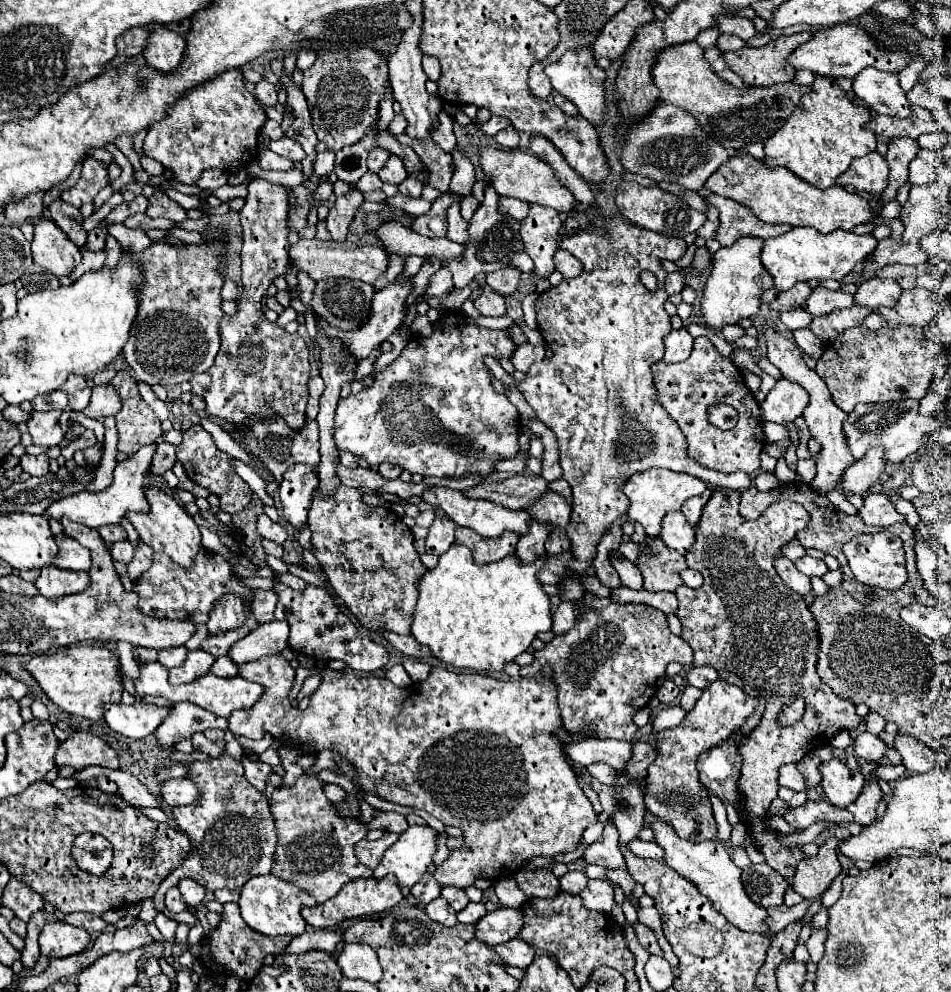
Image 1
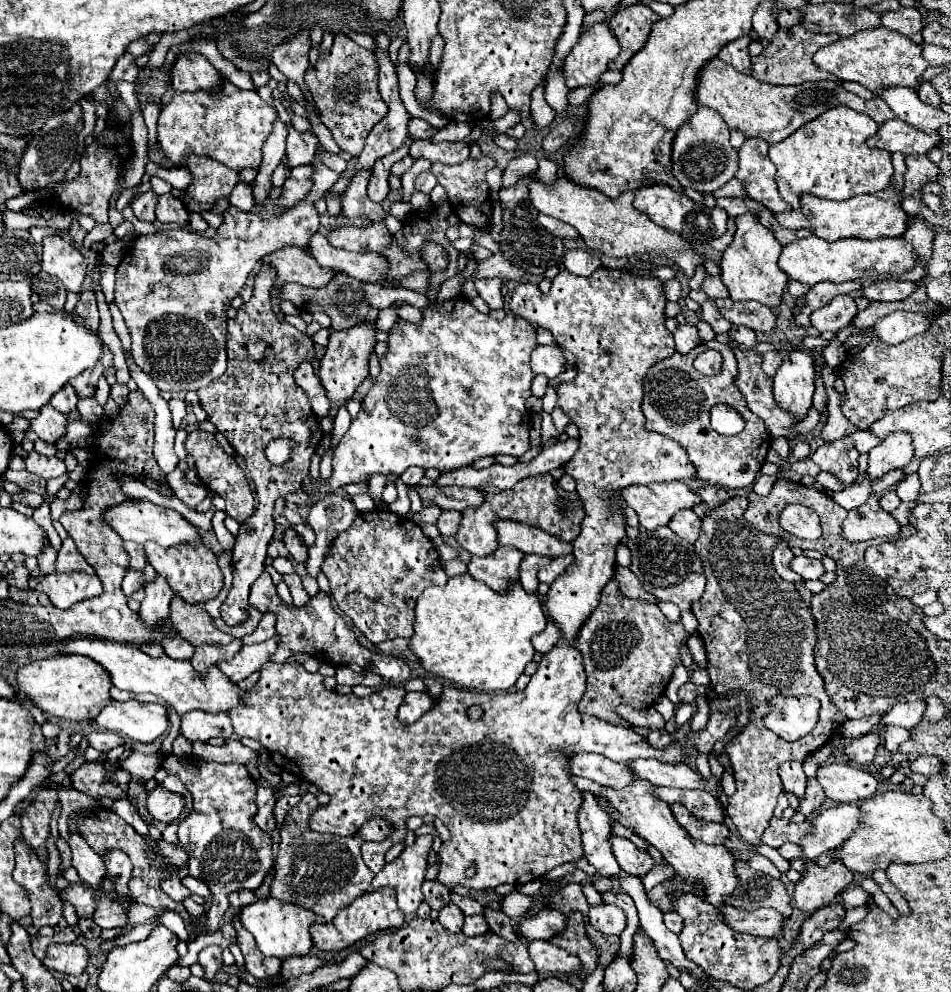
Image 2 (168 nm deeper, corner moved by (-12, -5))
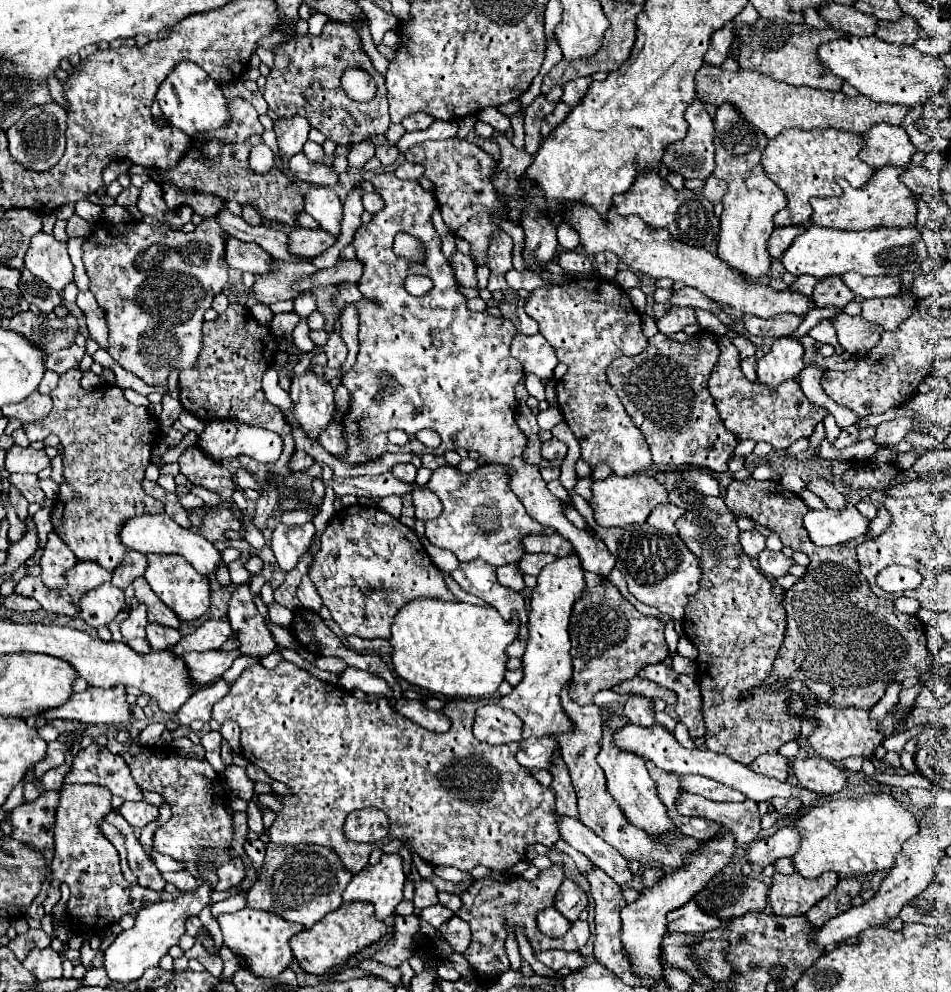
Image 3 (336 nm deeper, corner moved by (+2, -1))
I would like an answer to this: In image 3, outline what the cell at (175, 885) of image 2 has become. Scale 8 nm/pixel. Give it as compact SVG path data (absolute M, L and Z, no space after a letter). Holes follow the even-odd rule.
M110 812L106 816L106 822L118 826L118 830L122 830L124 838L126 838L126 848L128 848L128 862L130 862L130 870L136 874L138 884L150 890L162 890L166 886L164 878L160 876L156 864L152 860L148 860L148 856L144 854L142 846L138 844L132 826L126 826L126 822L122 822L122 818L118 818L118 814Z

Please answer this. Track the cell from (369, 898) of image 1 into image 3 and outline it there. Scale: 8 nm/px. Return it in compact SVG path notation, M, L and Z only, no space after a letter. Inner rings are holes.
M344 902L334 914L328 914L320 922L316 922L310 930L304 930L290 938L290 948L300 968L308 974L328 974L334 966L346 964L360 950L376 944L386 934L386 924L374 918L374 908L366 906L366 902Z

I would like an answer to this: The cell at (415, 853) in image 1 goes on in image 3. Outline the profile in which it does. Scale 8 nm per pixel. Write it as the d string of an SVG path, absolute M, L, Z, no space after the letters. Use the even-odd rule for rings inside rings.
M384 854L380 864L376 866L366 866L366 870L360 870L350 884L346 886L342 900L344 902L370 902L374 904L374 914L376 920L386 920L394 914L396 906L402 902L402 890L404 890L404 882L406 882L406 874L402 872L402 860L398 854Z

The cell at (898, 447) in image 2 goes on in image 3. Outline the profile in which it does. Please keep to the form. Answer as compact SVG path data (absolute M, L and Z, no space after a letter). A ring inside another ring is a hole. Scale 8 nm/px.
M894 418L878 426L874 442L878 446L896 446L912 430L912 418Z

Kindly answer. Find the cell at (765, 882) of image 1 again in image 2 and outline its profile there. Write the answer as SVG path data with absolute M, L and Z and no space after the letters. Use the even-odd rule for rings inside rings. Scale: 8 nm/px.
M736 860L736 872L740 882L728 900L728 904L742 910L758 910L758 908L774 908L786 918L792 914L792 902L786 892L782 880L770 878L766 874L754 872L746 860Z

